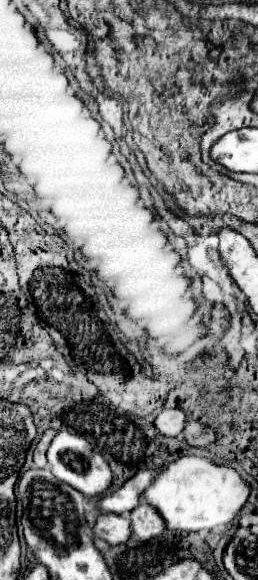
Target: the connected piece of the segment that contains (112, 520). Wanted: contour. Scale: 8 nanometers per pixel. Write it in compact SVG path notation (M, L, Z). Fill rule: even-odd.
M102 514L94 526L94 534L112 546L126 544L132 536L132 522L126 516Z

